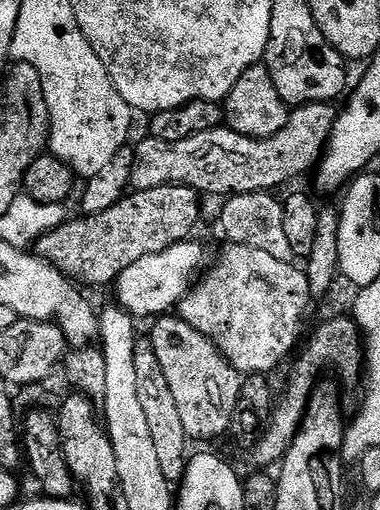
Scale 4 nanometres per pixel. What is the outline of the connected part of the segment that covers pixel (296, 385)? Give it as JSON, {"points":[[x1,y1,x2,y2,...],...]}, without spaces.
{"points":[[354,317,331,318,328,322,323,322,315,330,315,335,307,342,307,347,303,351,298,351,299,359,295,362,295,367,291,370,291,375,287,378,287,395,283,398,283,403,276,405,270,411,271,427,254,443,256,467,271,468,274,464,282,463,287,450,291,447,291,442,295,438,295,431,299,428,299,423,303,420,303,411,307,409,307,400,311,396,311,391,315,389,320,381,319,370,328,366,331,370,339,373,338,381,351,382,361,374,361,331,355,324]]}

